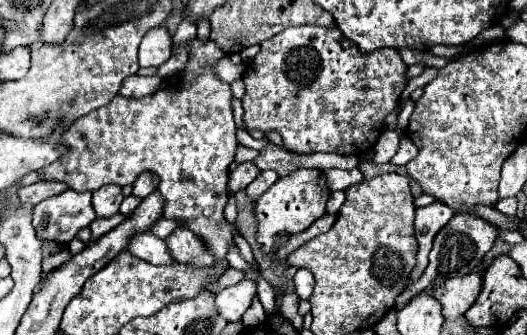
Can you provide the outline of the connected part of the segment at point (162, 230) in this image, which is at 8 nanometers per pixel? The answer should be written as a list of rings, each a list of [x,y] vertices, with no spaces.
[[[162,218],[162,220],[158,220],[158,222],[152,224],[150,232],[152,232],[154,236],[158,236],[158,238],[166,238],[176,226],[180,226],[180,224],[176,224],[174,220],[166,220],[166,218]]]

